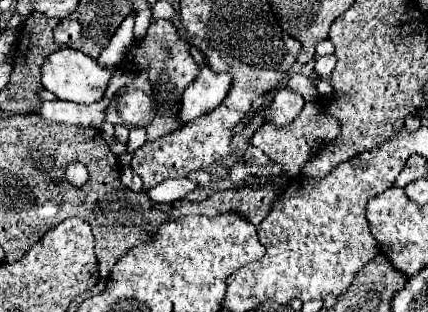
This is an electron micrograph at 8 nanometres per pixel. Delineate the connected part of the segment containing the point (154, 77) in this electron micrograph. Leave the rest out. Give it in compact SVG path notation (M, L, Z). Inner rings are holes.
M153 19L149 29L147 29L147 35L143 39L135 41L131 47L133 47L133 51L129 51L125 55L125 59L121 61L123 69L131 71L131 73L145 71L149 75L151 85L165 85L165 107L161 105L155 119L145 127L147 139L159 139L159 137L181 127L181 123L177 121L177 109L181 105L181 93L199 75L199 67L189 53L189 43L179 35L173 21Z

